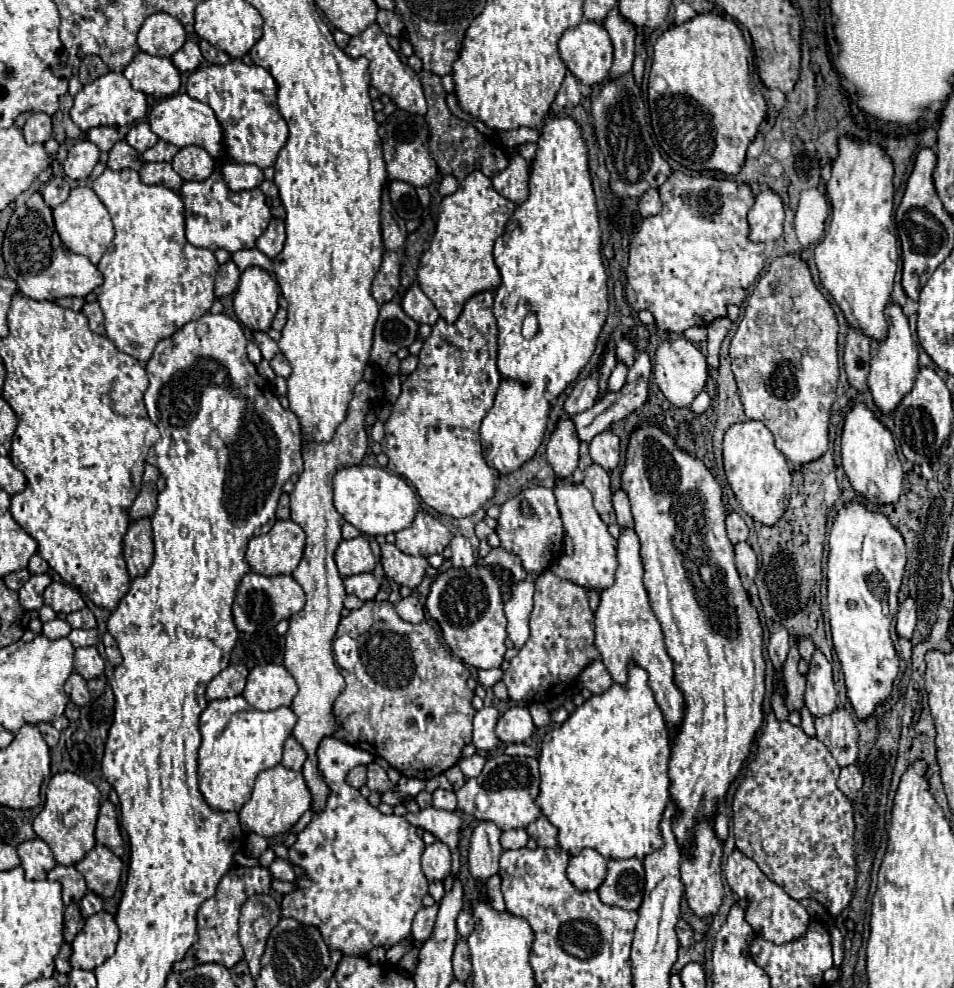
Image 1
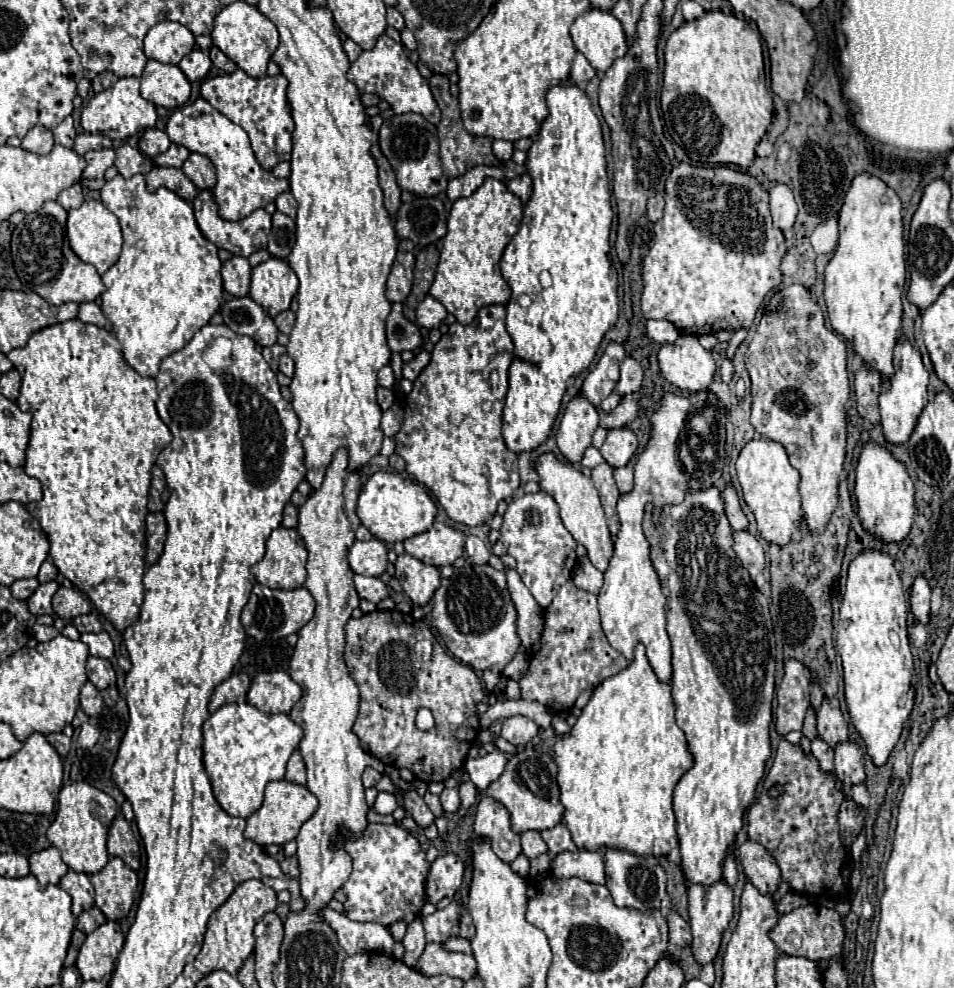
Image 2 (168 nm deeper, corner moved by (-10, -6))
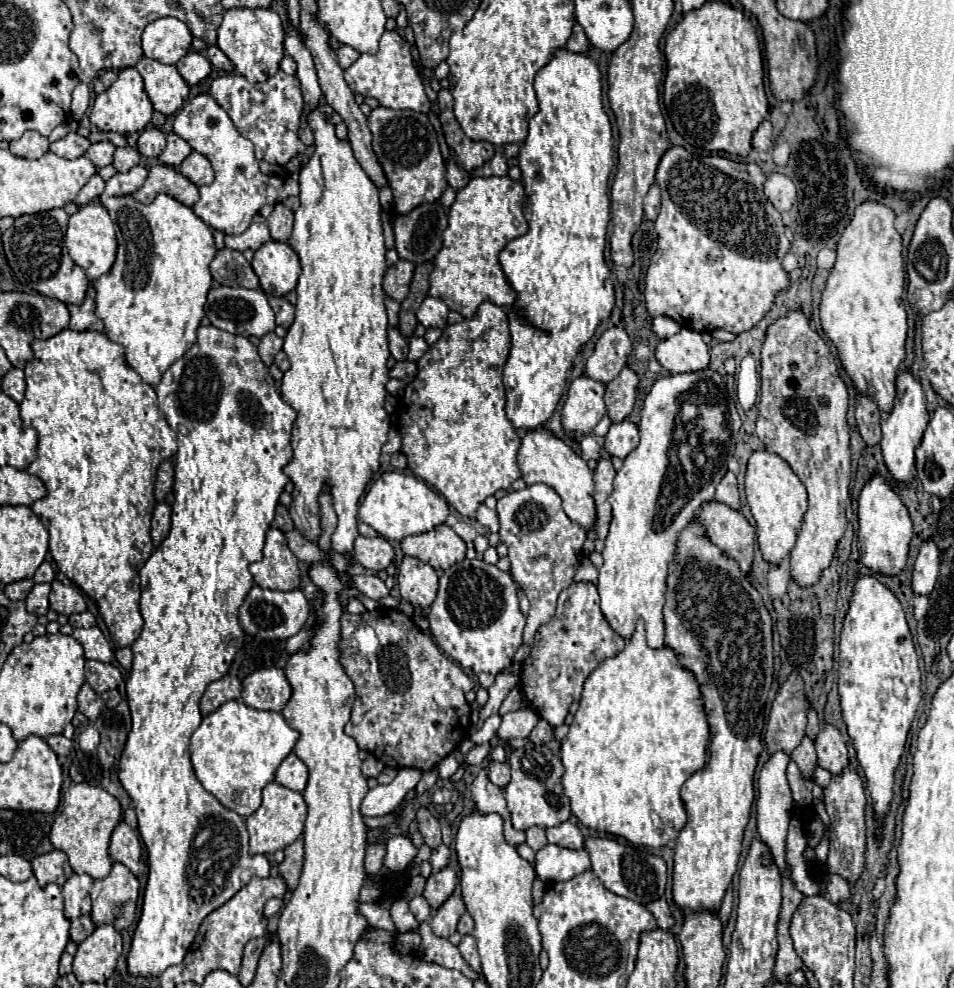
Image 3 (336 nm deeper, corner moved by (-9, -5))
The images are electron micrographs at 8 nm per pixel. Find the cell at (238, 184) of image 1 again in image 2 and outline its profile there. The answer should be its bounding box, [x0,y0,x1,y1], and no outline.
[166,99,288,221]

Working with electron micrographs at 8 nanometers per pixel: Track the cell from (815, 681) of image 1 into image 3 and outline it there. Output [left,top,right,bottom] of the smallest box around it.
[815,724,849,776]

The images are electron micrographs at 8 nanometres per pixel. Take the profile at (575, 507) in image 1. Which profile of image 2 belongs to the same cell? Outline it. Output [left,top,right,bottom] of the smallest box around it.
[536,453,614,571]

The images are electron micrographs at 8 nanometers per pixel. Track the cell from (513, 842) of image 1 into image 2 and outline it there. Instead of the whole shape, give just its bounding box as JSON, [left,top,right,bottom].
[520,831,548,859]

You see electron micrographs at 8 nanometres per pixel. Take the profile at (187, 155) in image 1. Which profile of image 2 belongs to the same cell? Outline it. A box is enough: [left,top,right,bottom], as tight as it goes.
[182,153,216,189]

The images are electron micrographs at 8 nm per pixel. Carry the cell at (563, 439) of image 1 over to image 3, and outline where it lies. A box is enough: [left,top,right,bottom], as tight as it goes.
[561,376,605,438]

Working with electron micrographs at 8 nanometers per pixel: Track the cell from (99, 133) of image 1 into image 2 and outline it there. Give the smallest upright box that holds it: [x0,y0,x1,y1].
[74,133,112,155]

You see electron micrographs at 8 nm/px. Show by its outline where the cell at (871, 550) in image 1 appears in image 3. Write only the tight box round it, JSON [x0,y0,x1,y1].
[839,576,921,824]

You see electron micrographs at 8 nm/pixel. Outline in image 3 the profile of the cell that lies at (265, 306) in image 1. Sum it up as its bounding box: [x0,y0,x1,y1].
[251,240,301,296]

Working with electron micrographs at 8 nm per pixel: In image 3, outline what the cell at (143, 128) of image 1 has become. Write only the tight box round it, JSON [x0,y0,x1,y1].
[137,126,165,158]

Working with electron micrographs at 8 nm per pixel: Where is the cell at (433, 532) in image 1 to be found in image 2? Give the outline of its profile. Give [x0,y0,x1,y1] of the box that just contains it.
[404,521,464,565]

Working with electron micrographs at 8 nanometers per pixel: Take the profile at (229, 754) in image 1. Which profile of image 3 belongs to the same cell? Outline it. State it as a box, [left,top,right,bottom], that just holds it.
[191,700,299,818]

